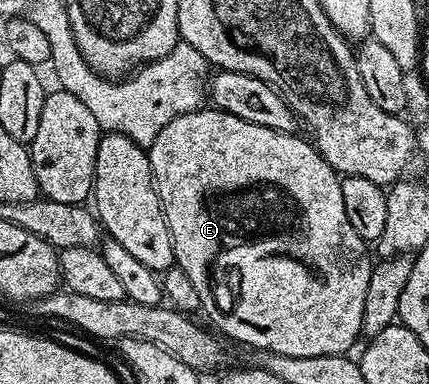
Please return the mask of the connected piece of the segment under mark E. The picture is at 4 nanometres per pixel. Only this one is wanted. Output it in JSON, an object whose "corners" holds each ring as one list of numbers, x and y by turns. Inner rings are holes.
{"corners":[[201,106,195,112,173,118,168,126,156,135,155,142,149,146,148,151,154,184,158,187,158,197,172,238,175,265,184,270,184,274,188,274,192,286,196,286,196,294,200,294,201,311,210,315,211,322,215,324,213,327,223,337,231,336,242,344,251,344,254,350,296,358,341,356,351,351,349,348,357,342,358,336,363,335,364,297,368,294,372,259,370,260,369,254,366,253,367,241,362,240,349,221,341,193,342,181,339,173,335,172,332,166,328,166,328,162,309,139,301,140,294,132,281,132,268,126,244,122,244,118,236,118,213,106]]}

